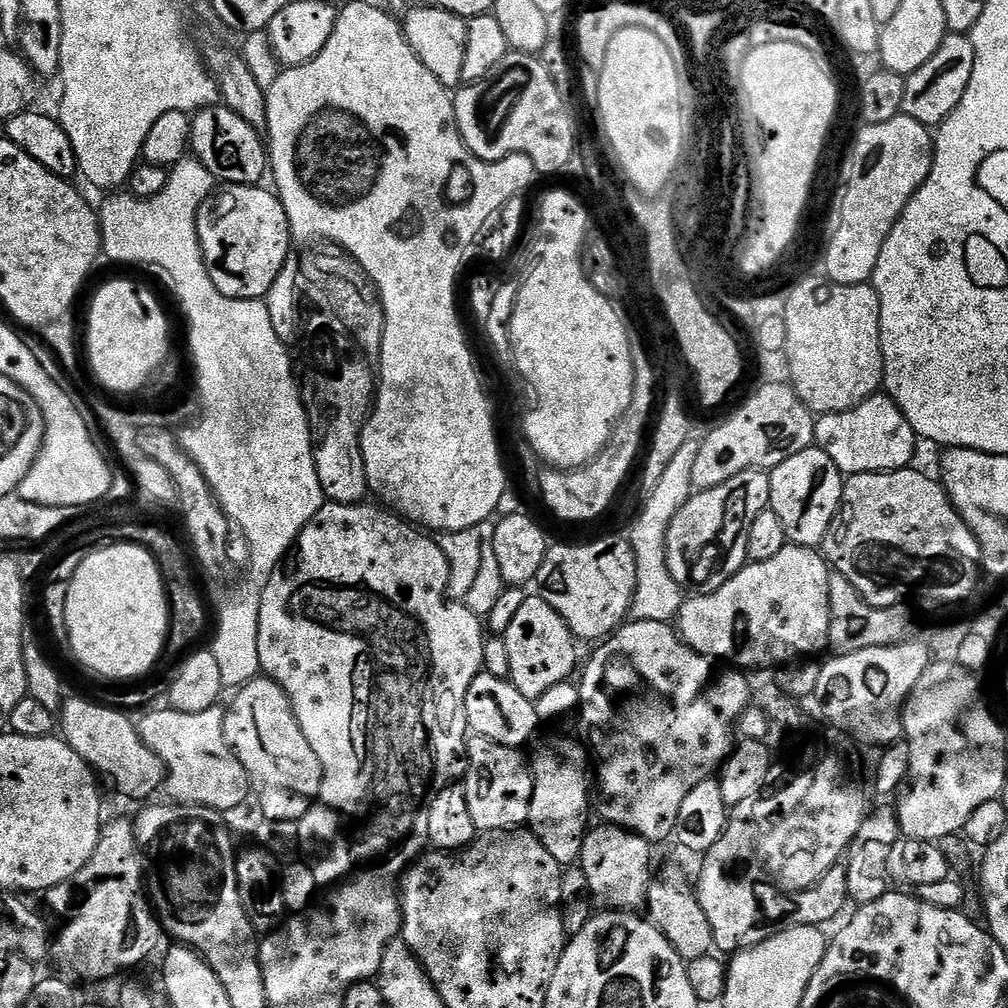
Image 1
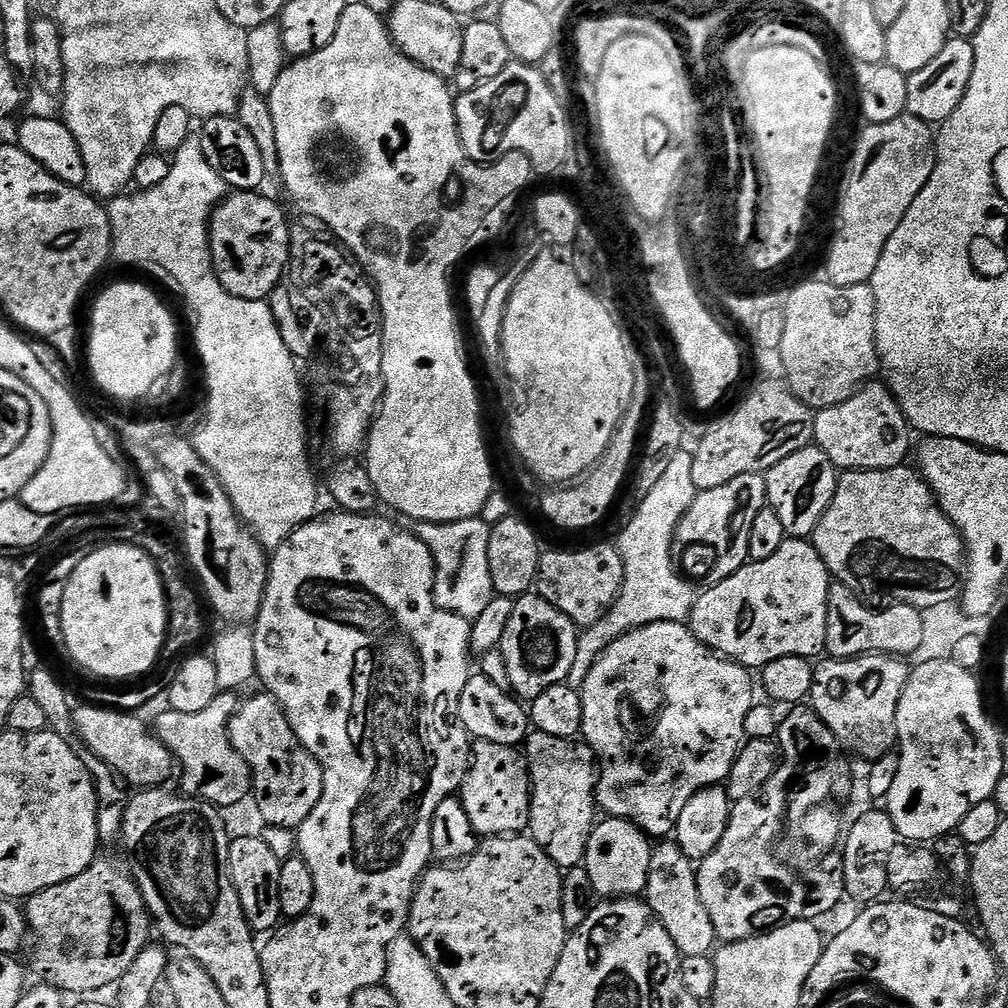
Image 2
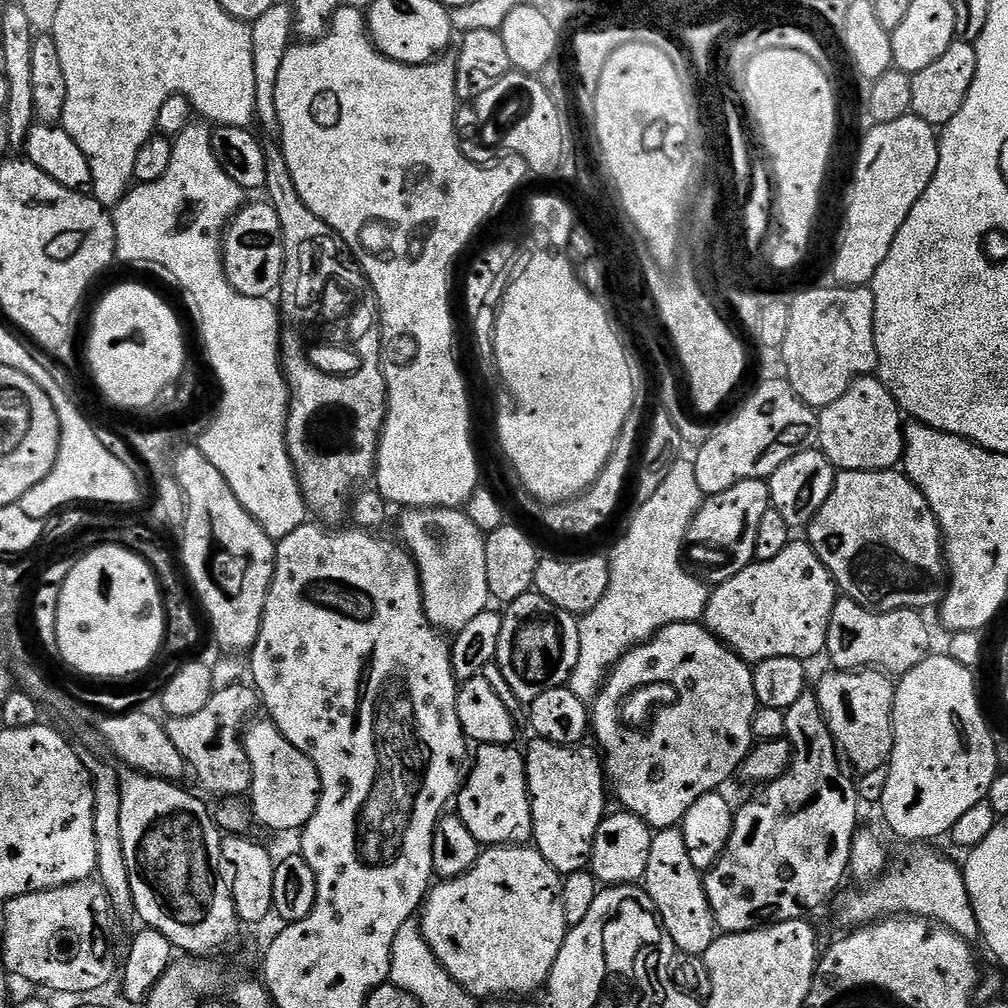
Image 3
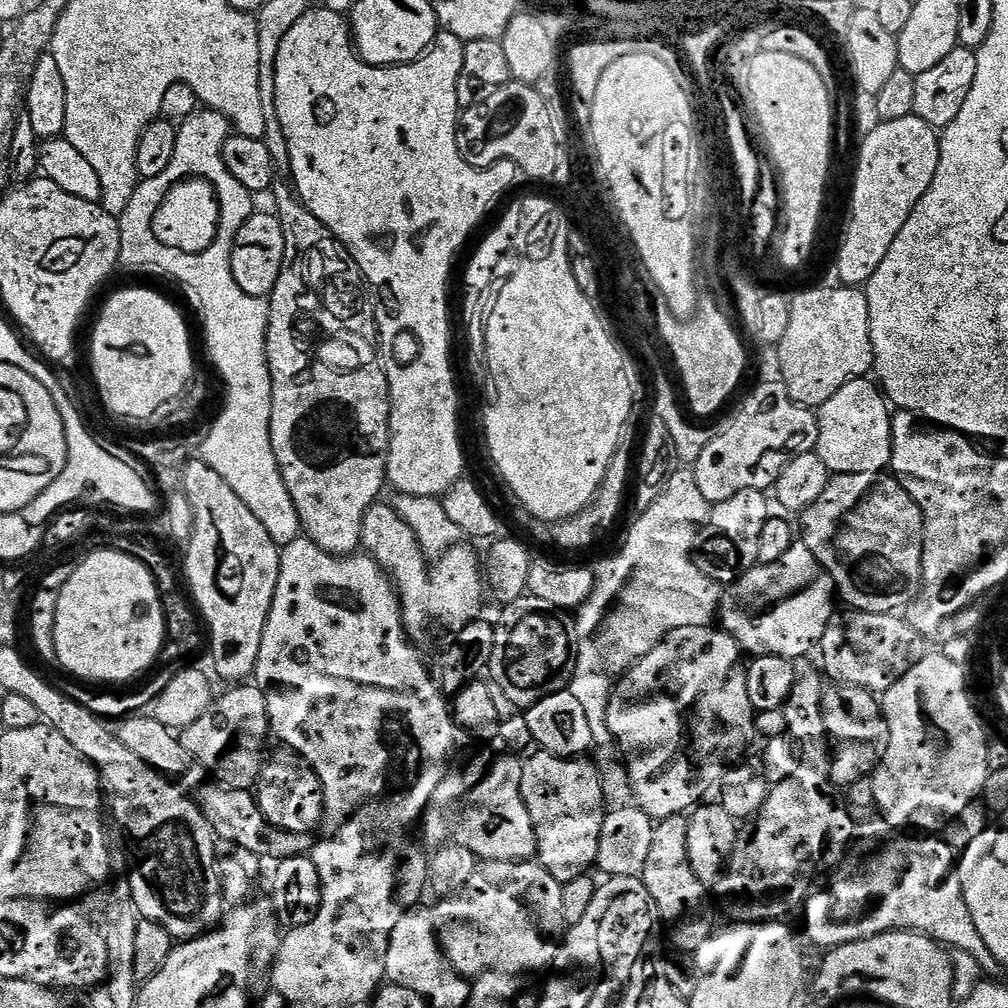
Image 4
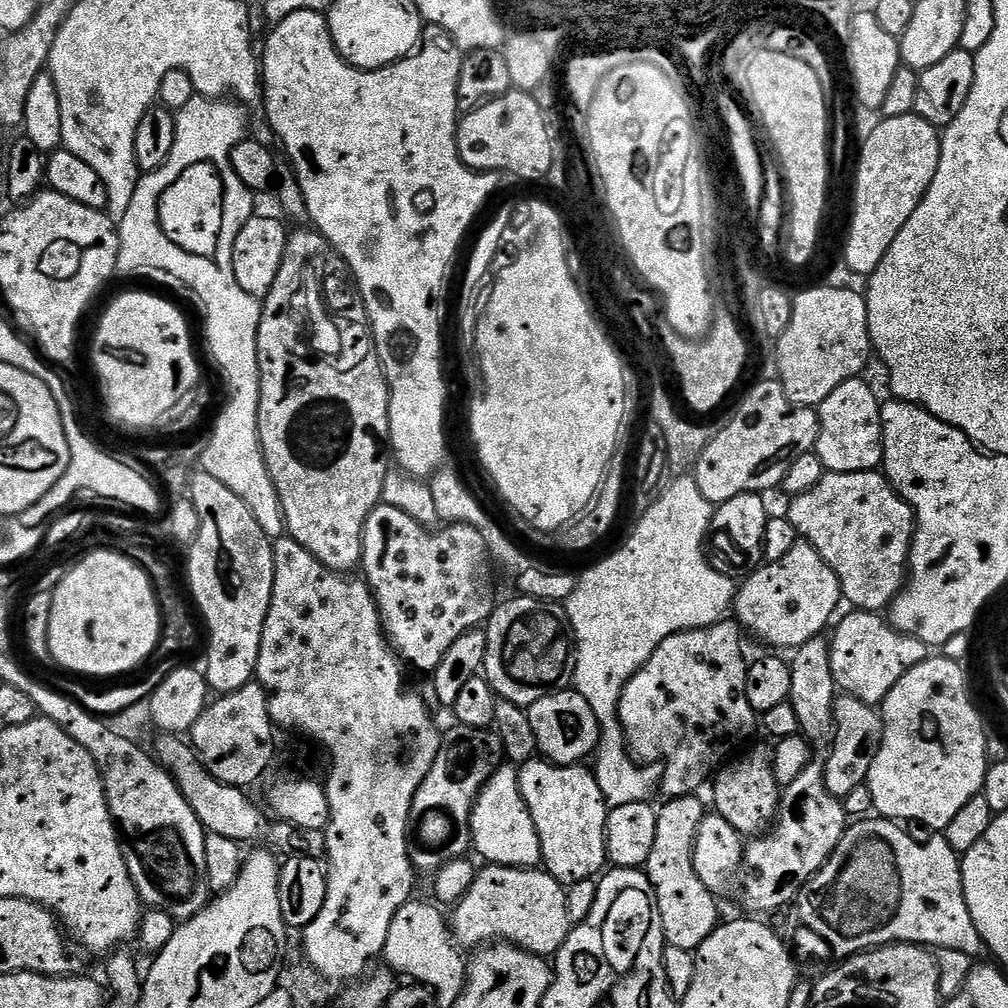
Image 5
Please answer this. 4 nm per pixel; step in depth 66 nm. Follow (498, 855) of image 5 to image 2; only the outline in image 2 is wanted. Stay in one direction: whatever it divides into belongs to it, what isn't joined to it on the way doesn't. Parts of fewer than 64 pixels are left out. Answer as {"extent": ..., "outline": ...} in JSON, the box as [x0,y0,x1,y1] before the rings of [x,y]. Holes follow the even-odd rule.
{"extent":[458,741,532,838],"outline":[[[475,741],[472,763],[458,795],[474,822],[474,830],[484,838],[520,834],[529,827],[532,811],[530,764],[520,757],[519,747],[502,746],[498,742]]]}

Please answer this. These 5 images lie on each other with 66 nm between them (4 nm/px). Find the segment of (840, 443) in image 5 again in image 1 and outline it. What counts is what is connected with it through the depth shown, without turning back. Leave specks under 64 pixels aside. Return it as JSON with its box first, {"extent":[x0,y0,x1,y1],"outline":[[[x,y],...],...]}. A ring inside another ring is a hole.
{"extent":[814,394,918,477],"outline":[[[877,394],[845,412],[823,413],[816,421],[814,444],[830,454],[830,462],[849,477],[909,467],[913,463],[918,437],[896,403],[886,394]]]}

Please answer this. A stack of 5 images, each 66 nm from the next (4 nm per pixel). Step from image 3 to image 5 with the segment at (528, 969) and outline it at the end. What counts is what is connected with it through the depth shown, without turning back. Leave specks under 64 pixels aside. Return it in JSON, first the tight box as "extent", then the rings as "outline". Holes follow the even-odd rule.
{"extent":[451,867,574,958],"outline":[[[481,867],[476,873],[476,881],[451,912],[451,927],[457,933],[460,931],[468,944],[480,946],[497,940],[522,948],[533,956],[545,958],[555,957],[574,927],[568,916],[565,885],[558,883],[547,870],[539,867]]]}

